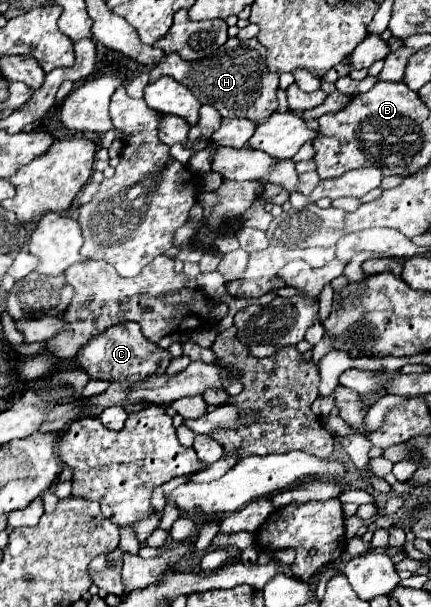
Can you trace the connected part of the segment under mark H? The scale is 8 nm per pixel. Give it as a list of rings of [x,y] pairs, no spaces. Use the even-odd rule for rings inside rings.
[[[229,38],[225,46],[219,50],[217,56],[209,56],[203,60],[187,62],[177,54],[165,56],[153,70],[151,70],[151,80],[159,80],[161,76],[171,76],[177,82],[195,88],[195,98],[201,104],[213,104],[221,110],[221,118],[249,118],[253,122],[259,122],[265,116],[271,116],[277,110],[277,98],[275,90],[279,86],[279,74],[269,72],[265,64],[267,48],[257,40],[239,40],[239,38]]]

